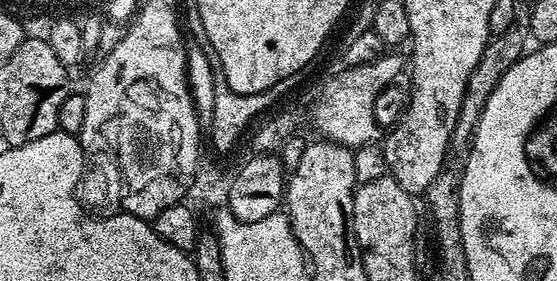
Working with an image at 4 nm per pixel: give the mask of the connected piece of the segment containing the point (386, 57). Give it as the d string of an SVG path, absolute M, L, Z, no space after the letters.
M385 52L381 58L370 64L350 66L341 69L341 74L336 74L320 90L320 95L312 102L312 126L317 130L321 139L337 142L339 146L355 148L366 146L377 141L380 130L376 127L376 97L395 80L400 74L400 69L405 69L406 62L399 58L399 53Z

